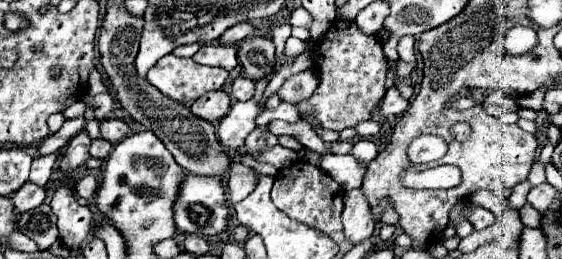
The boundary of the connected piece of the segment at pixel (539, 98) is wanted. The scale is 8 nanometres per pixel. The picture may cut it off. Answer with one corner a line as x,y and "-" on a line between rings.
538,89
532,95
524,95
524,97
518,99
518,105
520,107
530,107
534,111
540,111
542,109
542,101
544,101
544,93
546,93
546,89

